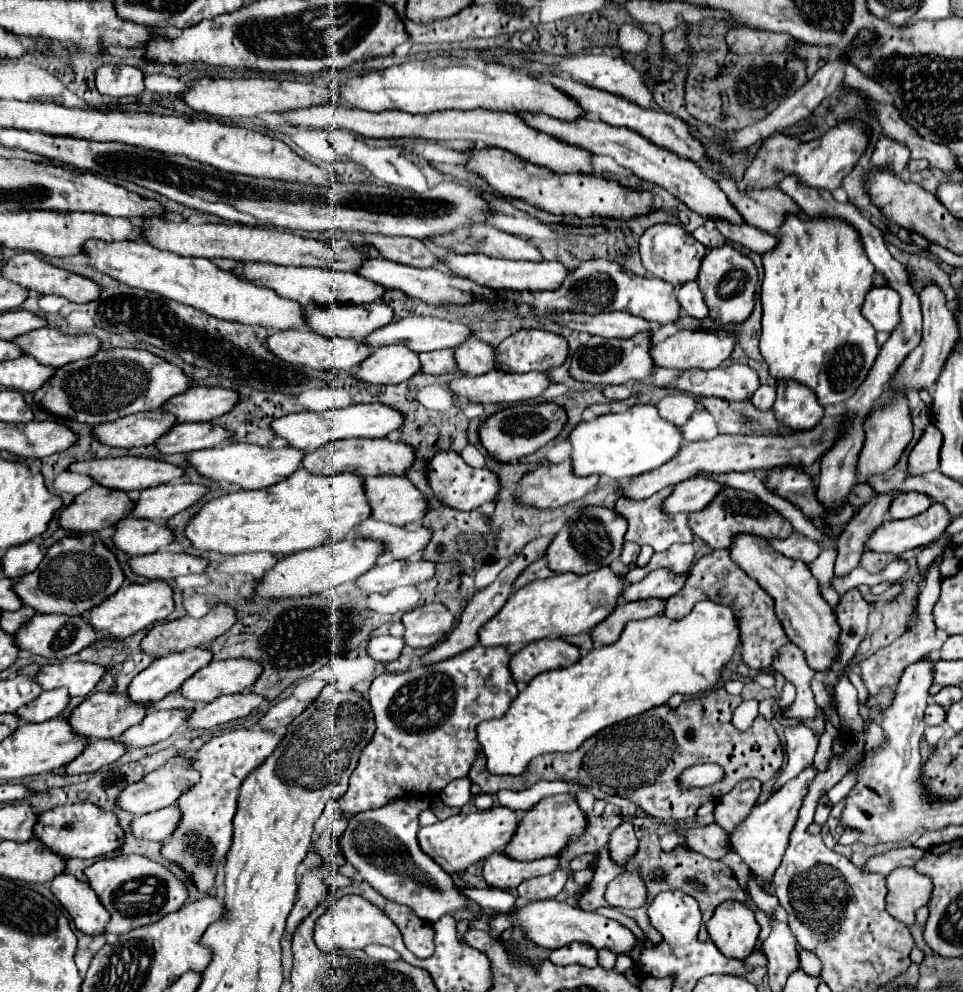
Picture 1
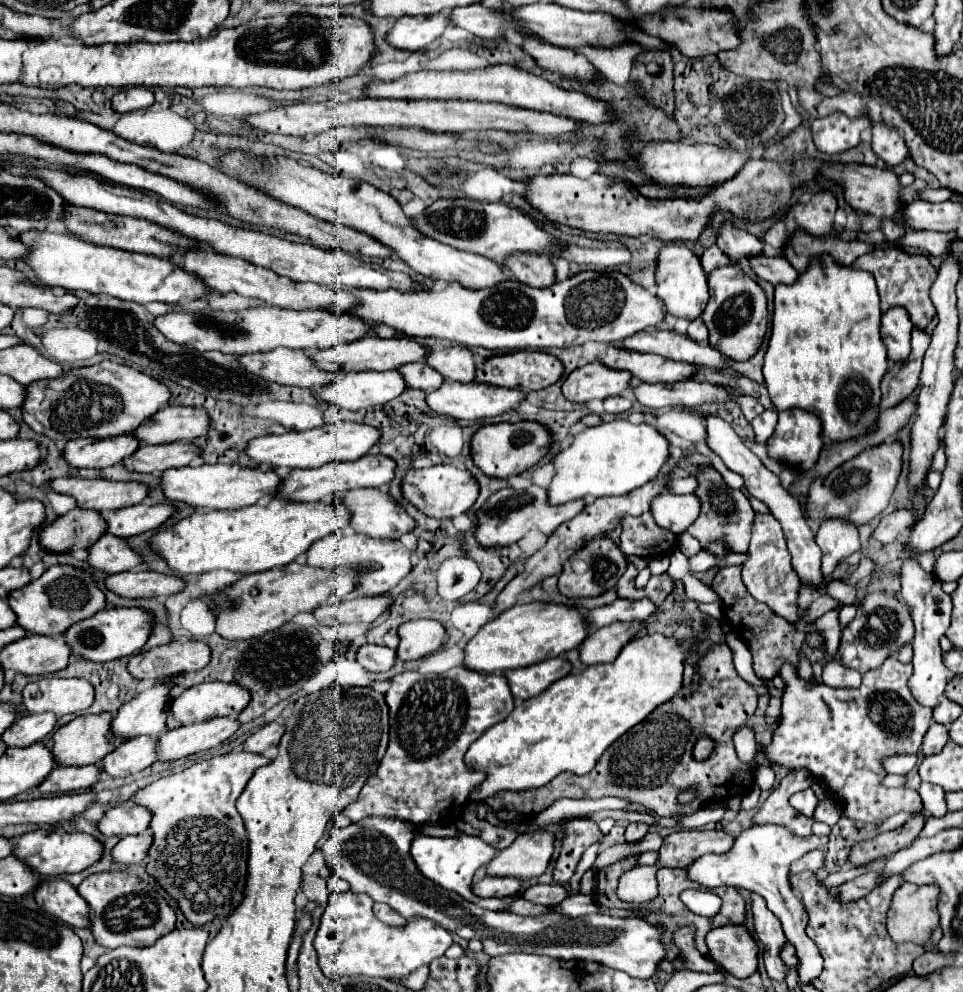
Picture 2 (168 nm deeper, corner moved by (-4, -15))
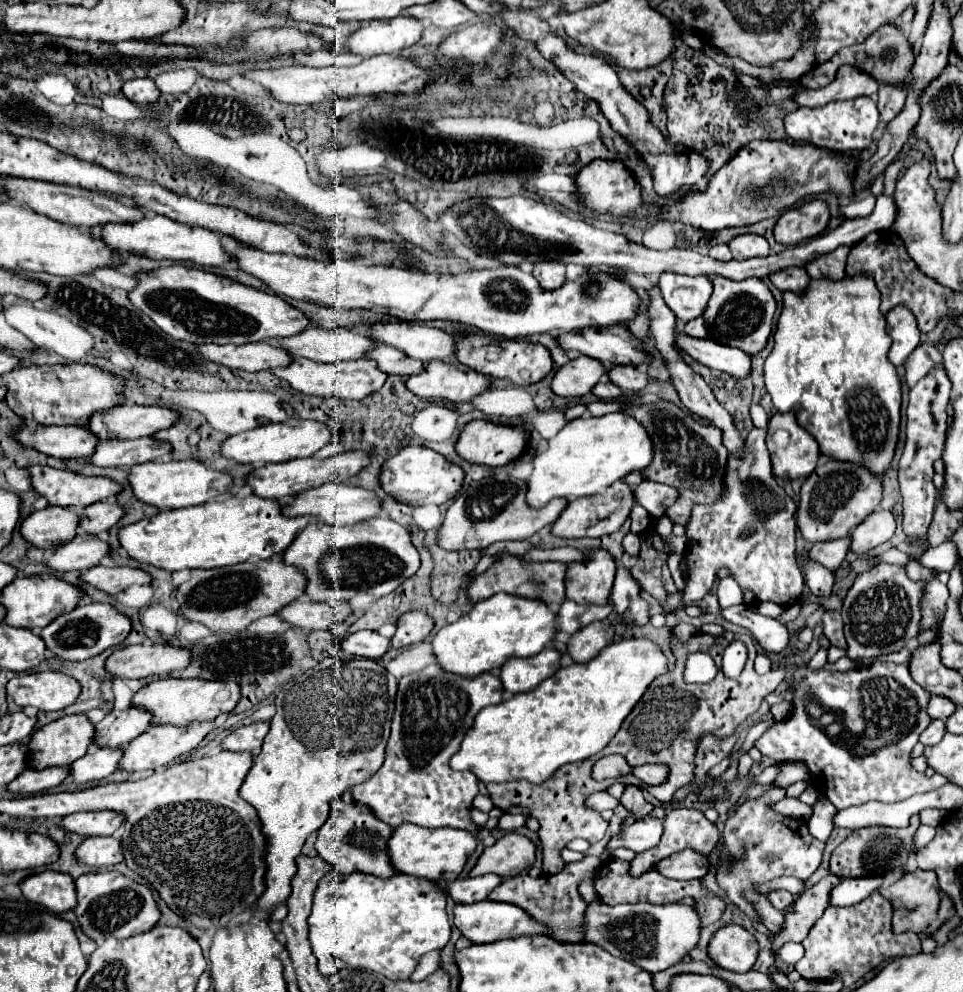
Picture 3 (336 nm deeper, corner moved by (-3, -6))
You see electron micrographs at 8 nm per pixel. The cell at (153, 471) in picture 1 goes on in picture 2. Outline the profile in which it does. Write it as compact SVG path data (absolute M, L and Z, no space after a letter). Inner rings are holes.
M54 479L50 487L58 493L72 495L82 509L106 511L122 509L142 503L150 489L144 483L136 481L106 481L106 479Z

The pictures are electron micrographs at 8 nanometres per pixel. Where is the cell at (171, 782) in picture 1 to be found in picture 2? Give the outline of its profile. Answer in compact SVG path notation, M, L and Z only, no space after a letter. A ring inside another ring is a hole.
M118 805L104 813L98 827L104 835L138 835L150 827L152 813L138 805Z

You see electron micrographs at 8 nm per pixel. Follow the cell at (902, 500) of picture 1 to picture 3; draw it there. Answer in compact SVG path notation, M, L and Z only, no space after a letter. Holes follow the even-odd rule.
M887 510L871 512L853 532L849 550L855 554L867 554L873 548L885 544L895 534L895 518Z

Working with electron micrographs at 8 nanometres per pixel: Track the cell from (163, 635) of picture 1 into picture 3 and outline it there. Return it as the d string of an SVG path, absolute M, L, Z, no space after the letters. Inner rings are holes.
M169 644L127 646L105 660L107 672L117 678L167 676L173 670L183 670L183 666L187 666L187 650Z

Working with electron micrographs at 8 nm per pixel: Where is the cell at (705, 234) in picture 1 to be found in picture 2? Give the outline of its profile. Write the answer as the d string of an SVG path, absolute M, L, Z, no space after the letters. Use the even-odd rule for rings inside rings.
M710 245L706 251L704 251L704 255L702 255L702 267L710 273L712 269L716 269L716 267L724 267L724 265L728 265L730 263L730 257L720 249L720 247L716 247L716 245Z

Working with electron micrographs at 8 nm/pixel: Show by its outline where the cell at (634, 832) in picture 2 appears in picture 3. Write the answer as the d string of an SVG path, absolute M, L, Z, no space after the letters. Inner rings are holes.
M631 784L625 786L625 792L621 796L621 804L631 810L633 818L643 818L653 810L653 806L649 802L645 802L641 788L639 786L631 786Z

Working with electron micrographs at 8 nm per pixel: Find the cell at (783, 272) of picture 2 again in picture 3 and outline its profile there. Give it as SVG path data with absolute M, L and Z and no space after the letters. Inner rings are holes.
M793 266L791 270L783 270L779 274L773 274L769 280L773 282L773 286L777 290L781 290L781 292L787 292L789 290L793 294L803 294L805 288L811 282L811 278L805 272L805 268L797 268L797 266Z

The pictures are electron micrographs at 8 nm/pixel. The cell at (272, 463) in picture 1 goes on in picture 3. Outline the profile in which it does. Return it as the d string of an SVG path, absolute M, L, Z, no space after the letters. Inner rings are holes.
M169 460L163 464L155 464L155 462L137 464L129 470L127 480L131 484L133 496L139 502L155 506L159 510L205 504L215 500L215 496L227 494L231 488L231 478L225 472L209 470L199 460Z

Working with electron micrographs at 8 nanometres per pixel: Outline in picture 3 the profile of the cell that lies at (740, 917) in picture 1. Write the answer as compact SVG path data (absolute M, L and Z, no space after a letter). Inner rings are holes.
M723 926L709 942L709 958L719 968L749 972L757 960L757 940L743 926Z

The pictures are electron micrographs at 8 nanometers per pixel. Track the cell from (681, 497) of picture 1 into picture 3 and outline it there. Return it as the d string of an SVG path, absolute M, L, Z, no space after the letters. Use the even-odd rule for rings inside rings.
M643 480L641 484L637 484L633 488L633 494L635 494L635 502L641 504L643 508L647 508L649 514L655 518L665 516L667 506L671 506L671 502L675 502L675 490L661 482Z

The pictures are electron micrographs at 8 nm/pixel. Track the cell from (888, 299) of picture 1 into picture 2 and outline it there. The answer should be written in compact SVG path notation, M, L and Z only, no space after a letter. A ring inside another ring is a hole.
M892 307L882 315L880 335L888 351L890 361L904 361L910 355L910 331L912 321L908 319L908 311L904 307Z

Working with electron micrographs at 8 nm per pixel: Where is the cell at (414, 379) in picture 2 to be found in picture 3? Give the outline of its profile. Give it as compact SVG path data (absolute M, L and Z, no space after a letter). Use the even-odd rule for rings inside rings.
M375 346L373 350L365 352L367 360L373 360L377 368L385 374L399 374L399 376L411 376L419 370L423 370L423 362L407 358L403 352L391 348L391 346Z

